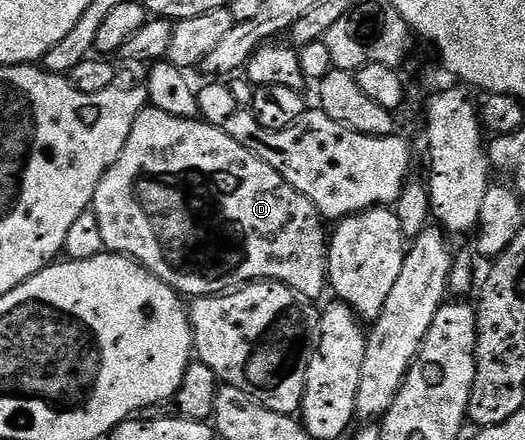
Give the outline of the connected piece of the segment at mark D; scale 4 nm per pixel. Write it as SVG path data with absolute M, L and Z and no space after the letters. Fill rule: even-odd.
M147 105L146 109L140 112L140 116L136 116L136 124L132 124L132 132L128 136L128 144L124 144L124 152L120 152L120 156L116 160L116 164L112 164L112 168L108 168L108 172L104 172L104 176L98 185L98 196L96 199L97 205L102 205L104 209L97 211L98 219L100 220L100 233L104 236L104 244L106 250L111 254L122 254L126 258L133 258L135 262L142 265L145 270L152 272L152 276L159 278L164 284L168 284L173 290L178 291L179 295L187 296L191 299L195 298L210 298L214 294L225 294L231 290L237 290L239 286L245 286L247 282L282 282L288 288L292 288L296 292L300 292L300 296L309 298L311 300L318 300L323 292L326 292L328 286L328 269L329 269L329 255L328 255L328 236L323 232L322 217L318 210L310 200L298 190L292 188L290 184L271 165L266 164L252 152L248 152L248 148L244 148L244 144L236 144L236 140L232 140L232 136L227 136L226 133L220 132L220 128L216 128L212 124L203 122L198 118L181 118L180 116L168 116L168 112L160 112L155 106Z

